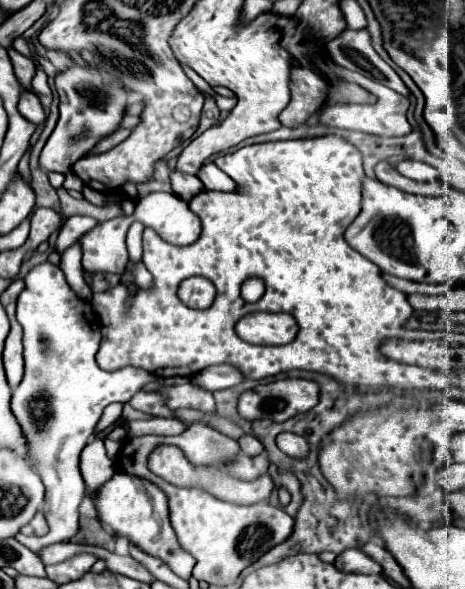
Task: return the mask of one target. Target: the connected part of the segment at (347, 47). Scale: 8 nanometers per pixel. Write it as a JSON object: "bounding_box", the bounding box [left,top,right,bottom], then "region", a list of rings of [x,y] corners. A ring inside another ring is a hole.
{"bounding_box":[326,29,410,97],"region":[[[346,29],[338,37],[328,41],[326,49],[338,65],[358,71],[358,73],[398,91],[400,95],[410,97],[410,91],[404,85],[404,81],[400,79],[400,75],[374,51],[366,29],[362,29],[362,31]]]}

